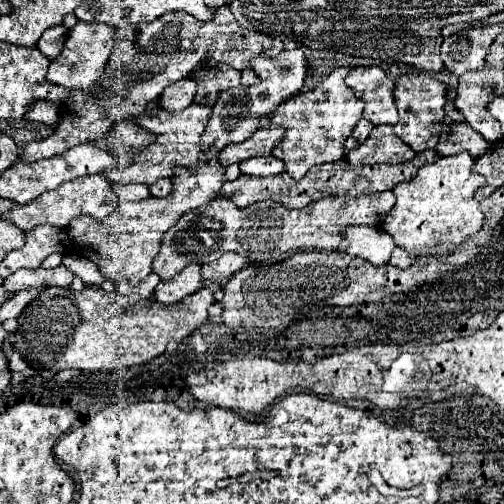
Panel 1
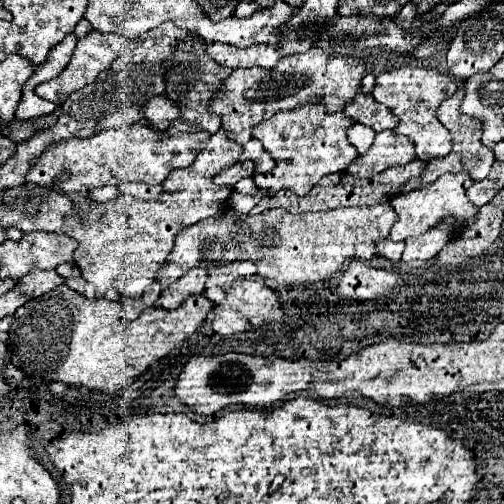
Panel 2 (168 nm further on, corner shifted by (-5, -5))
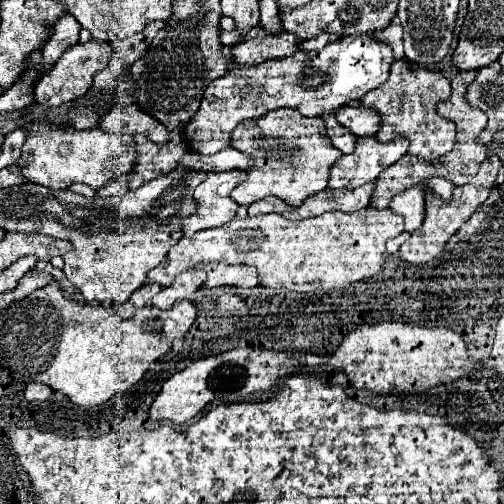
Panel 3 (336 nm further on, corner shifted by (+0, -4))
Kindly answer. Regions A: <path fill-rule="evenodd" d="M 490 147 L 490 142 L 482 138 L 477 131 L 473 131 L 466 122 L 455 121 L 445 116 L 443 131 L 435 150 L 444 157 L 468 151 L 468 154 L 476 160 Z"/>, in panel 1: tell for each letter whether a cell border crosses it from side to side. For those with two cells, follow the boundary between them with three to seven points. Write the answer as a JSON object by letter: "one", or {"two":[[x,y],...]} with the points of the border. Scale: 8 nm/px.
{"A":"one"}

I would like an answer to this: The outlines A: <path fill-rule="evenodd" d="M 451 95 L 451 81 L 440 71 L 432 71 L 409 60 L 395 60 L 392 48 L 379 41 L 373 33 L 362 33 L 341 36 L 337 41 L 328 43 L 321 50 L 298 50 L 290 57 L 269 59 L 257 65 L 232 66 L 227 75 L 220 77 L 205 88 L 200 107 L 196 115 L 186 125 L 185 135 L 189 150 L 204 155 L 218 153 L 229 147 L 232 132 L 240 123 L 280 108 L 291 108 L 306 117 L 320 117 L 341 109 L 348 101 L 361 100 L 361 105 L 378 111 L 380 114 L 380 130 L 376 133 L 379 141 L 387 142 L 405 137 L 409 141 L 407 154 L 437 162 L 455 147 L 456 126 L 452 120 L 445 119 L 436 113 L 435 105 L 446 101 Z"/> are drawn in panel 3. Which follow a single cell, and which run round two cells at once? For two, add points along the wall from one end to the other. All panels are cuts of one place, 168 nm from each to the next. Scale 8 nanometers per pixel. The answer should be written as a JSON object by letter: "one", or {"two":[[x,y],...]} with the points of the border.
{"A":{"two":[[395,60],[388,69],[388,76],[380,84],[368,90],[361,97],[361,100]]}}

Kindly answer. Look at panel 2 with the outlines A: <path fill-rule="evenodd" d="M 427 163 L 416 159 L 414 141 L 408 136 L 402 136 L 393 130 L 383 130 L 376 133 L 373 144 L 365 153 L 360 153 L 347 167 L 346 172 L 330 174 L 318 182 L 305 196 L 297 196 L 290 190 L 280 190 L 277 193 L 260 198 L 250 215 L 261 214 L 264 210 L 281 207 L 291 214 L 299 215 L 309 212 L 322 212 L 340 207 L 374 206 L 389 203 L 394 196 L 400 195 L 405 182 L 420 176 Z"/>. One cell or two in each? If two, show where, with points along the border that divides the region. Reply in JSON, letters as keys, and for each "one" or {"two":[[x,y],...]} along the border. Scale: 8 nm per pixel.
{"A":{"two":[[415,159],[404,165],[388,167],[370,177],[355,177],[346,172]]}}

